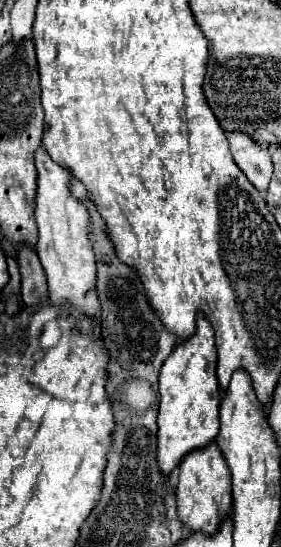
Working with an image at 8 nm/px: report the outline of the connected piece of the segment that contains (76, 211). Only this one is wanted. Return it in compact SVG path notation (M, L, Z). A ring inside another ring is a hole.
M39 147L35 151L37 165L37 195L35 195L35 217L39 227L37 255L47 273L49 297L51 301L69 301L73 309L79 309L91 317L101 315L95 283L97 283L97 261L93 257L93 245L89 245L89 211L87 207L71 195L73 171L69 167L57 165L49 153Z

